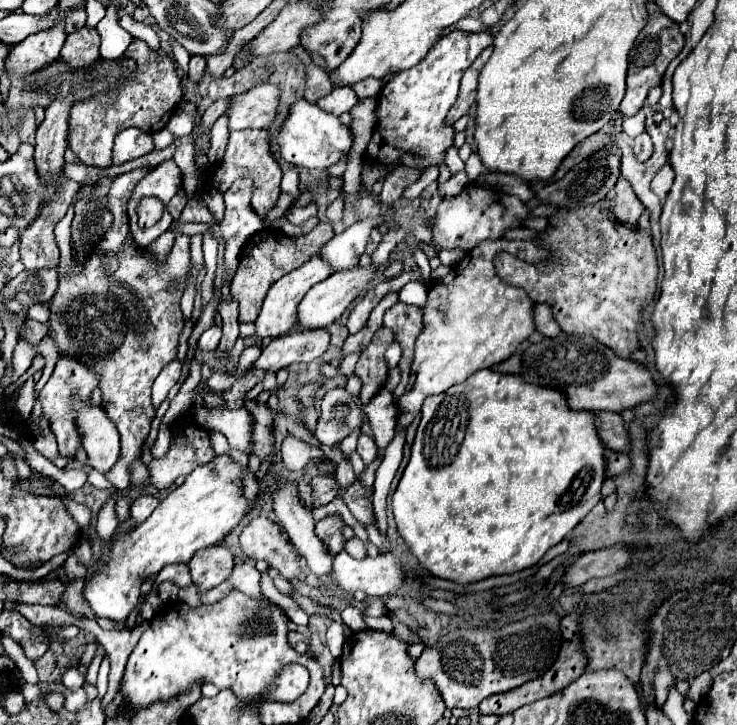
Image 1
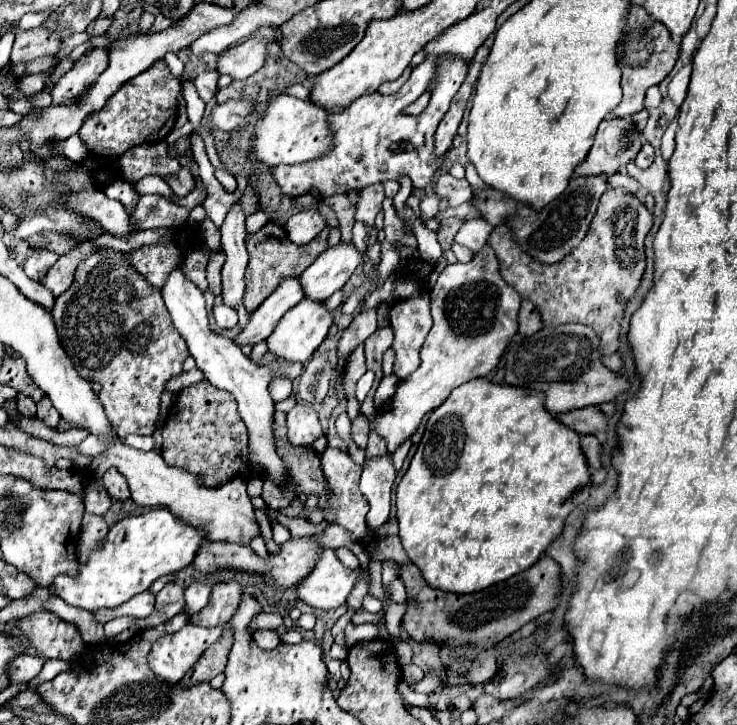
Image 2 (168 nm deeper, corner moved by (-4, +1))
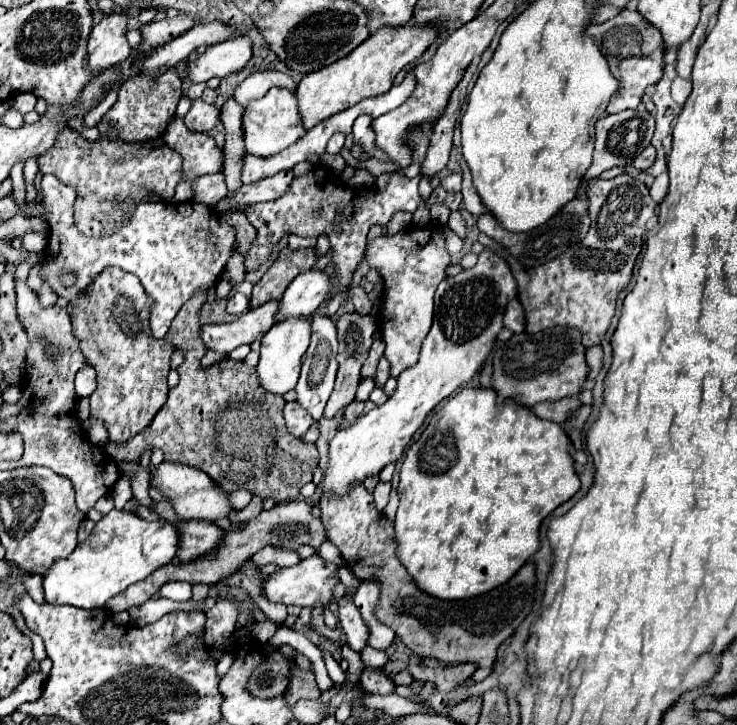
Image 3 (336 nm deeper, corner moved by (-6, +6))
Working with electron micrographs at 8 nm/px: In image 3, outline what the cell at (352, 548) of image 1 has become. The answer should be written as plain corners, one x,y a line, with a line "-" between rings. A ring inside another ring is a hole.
294,500
294,502
286,502
286,504
276,504
272,510
260,512
250,522
242,522
236,532
226,530
222,544
218,546
218,552
210,552
210,556
200,556
198,560
192,560
190,564
182,564
182,566
166,564
166,568
158,568
154,572
154,576
150,576
150,580
142,580
142,584
132,584
130,588
126,588
126,592
122,592
122,596
114,596
114,600
108,600
106,608
110,612
122,612
132,606
140,606
148,598
152,598
152,594
156,594
162,588
162,584
174,582
174,580
188,580
190,584
200,584
200,582
216,584
222,580
222,576
228,576
230,572
236,572
238,568
242,568
242,564
248,562
264,546
298,550
300,546
306,544
312,548
320,548
320,544
324,542
324,534
326,534
326,530
322,526
322,522
312,516
308,502
-
198,574
202,574
202,578
216,578
216,580
196,580

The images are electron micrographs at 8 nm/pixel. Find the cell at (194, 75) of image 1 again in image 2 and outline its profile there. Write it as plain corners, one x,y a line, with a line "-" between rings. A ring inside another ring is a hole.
204,69
196,75
194,79
194,85
198,89
198,95
204,103
208,103
214,93
216,93
216,83
218,83
218,71
216,69

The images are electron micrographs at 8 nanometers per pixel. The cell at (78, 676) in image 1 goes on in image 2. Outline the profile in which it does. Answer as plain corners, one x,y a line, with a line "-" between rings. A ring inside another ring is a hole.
48,659
46,665
44,665
44,669
40,671
40,675
34,677
34,681
32,681
28,687
30,687
30,689
36,689
36,687
34,687
36,683
44,683
44,681
54,679
56,675
60,675
60,671
64,673
64,671
72,671
72,669
74,669
74,667
72,667
70,661
64,661
64,659

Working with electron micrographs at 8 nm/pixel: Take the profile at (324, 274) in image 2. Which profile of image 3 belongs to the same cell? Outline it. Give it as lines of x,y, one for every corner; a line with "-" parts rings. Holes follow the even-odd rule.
318,270
302,272
284,292
276,312
276,322
294,316
312,316
314,310
326,300
330,288
332,282
326,272
318,272

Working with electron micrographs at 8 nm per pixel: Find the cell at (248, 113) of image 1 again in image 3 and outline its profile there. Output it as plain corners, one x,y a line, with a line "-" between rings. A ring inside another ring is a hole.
200,98
192,100
192,106
184,116
184,124
190,132
208,132
216,126
218,120
220,120
220,108
216,108
214,104
206,104

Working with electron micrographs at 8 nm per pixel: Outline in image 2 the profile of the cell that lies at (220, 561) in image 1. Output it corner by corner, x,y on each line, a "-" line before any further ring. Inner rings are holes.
236,579
220,581
212,585
208,605
190,617
192,623
202,627
214,627
226,623
240,603
240,585

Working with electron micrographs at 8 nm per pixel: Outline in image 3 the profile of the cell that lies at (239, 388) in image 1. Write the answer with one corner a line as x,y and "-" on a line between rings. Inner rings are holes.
198,292
192,300
188,300
180,312
176,314
170,332
166,334
166,340
178,348
184,350
184,362
178,366
180,382
176,388
170,390
168,402
162,406
162,410
156,414
156,418
146,426
144,432
134,436
126,444
114,444
108,442
104,448
110,452
110,456
116,462
140,462
140,454
144,450
162,450
166,462
178,462
186,466
194,466
202,472
206,472
220,488
226,488
226,492
234,490
248,490
254,496
260,498
272,498
276,502
284,500
296,500
300,496
300,488
308,482
312,482
312,472
318,466
318,450
314,444
304,442
302,438
290,436
290,432
284,426
282,408
284,398
278,394
266,392
258,384
256,368
246,366
244,362
236,360
224,360
220,364
214,364
210,368
202,368
202,340
198,336
198,312
206,300
206,292

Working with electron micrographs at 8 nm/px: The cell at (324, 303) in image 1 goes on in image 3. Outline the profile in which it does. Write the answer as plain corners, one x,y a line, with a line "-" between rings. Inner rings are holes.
290,318
280,324
274,324
262,338
262,348
260,348
260,362
256,366
258,372
258,382
264,390
272,394
286,394
292,390
298,382
300,368
302,368
302,356
308,350
312,334
312,324
310,318

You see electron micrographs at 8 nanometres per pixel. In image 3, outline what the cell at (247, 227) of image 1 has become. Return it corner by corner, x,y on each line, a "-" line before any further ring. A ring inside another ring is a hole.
180,116
170,120
162,140
182,156
182,180
176,186
176,196
172,202
188,202
192,200
192,184
198,176
220,172
222,152
212,136
188,132

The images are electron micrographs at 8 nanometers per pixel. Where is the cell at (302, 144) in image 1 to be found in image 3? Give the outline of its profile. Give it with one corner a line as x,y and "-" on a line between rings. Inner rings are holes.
282,86
270,88
260,100
252,100
242,114
242,130
244,130
244,144
246,152
266,158
282,152
284,148
292,146
300,136
306,134
302,120
298,116
298,100
294,92

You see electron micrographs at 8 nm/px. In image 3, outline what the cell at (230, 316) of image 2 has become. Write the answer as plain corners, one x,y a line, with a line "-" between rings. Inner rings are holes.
232,294
230,298
228,298
228,306
226,306
226,310
230,312
230,314
234,314
234,316
238,316
238,314
242,314
242,312
246,312
248,310
248,306
250,306
250,300
248,300
248,296
244,296
244,294

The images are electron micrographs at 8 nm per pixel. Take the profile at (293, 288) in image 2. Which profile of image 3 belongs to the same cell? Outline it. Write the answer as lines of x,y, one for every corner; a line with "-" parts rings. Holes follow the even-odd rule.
266,302
256,310
248,310
232,322
200,326
200,338
206,350
230,354
234,348
252,344
254,340
262,338
262,334
268,332
268,328
274,324
276,310
278,302

